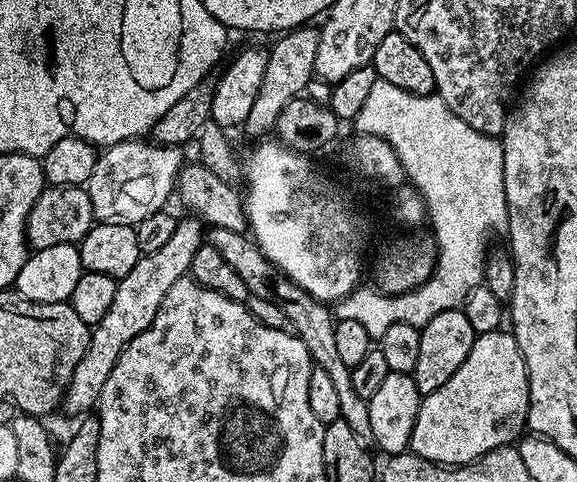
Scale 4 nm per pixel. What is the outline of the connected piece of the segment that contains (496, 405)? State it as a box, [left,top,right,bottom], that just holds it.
[409,332,529,465]

